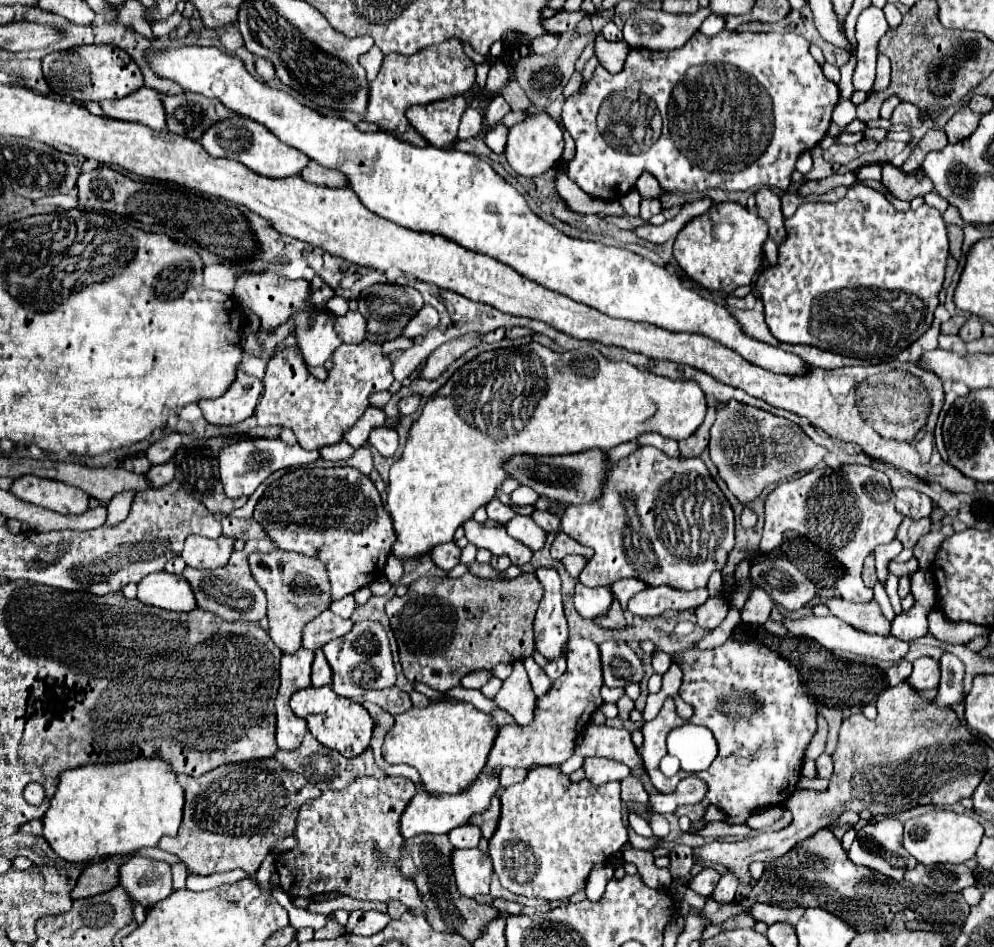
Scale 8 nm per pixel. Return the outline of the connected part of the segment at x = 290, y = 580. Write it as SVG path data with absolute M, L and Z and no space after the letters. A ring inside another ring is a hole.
M281 549L267 555L253 553L249 565L255 581L267 593L269 637L283 653L295 653L301 647L303 625L329 607L329 579L325 565L319 559Z

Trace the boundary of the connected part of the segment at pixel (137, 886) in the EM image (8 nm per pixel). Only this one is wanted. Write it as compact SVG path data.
M133 857L121 865L119 885L141 905L151 907L173 893L169 863Z

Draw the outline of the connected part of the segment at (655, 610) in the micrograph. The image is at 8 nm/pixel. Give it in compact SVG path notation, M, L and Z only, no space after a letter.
M647 587L643 593L637 593L629 601L631 613L637 617L657 617L665 609L691 609L705 603L709 597L707 589L695 589L695 591L677 591L671 587Z

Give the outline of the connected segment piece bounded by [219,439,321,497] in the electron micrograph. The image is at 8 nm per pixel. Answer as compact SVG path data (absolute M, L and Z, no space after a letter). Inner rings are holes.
M249 439L233 443L219 453L219 467L221 467L221 481L225 487L227 497L249 497L253 491L275 471L293 467L293 465L307 465L319 459L319 451L307 451L303 447L287 445L279 439Z

